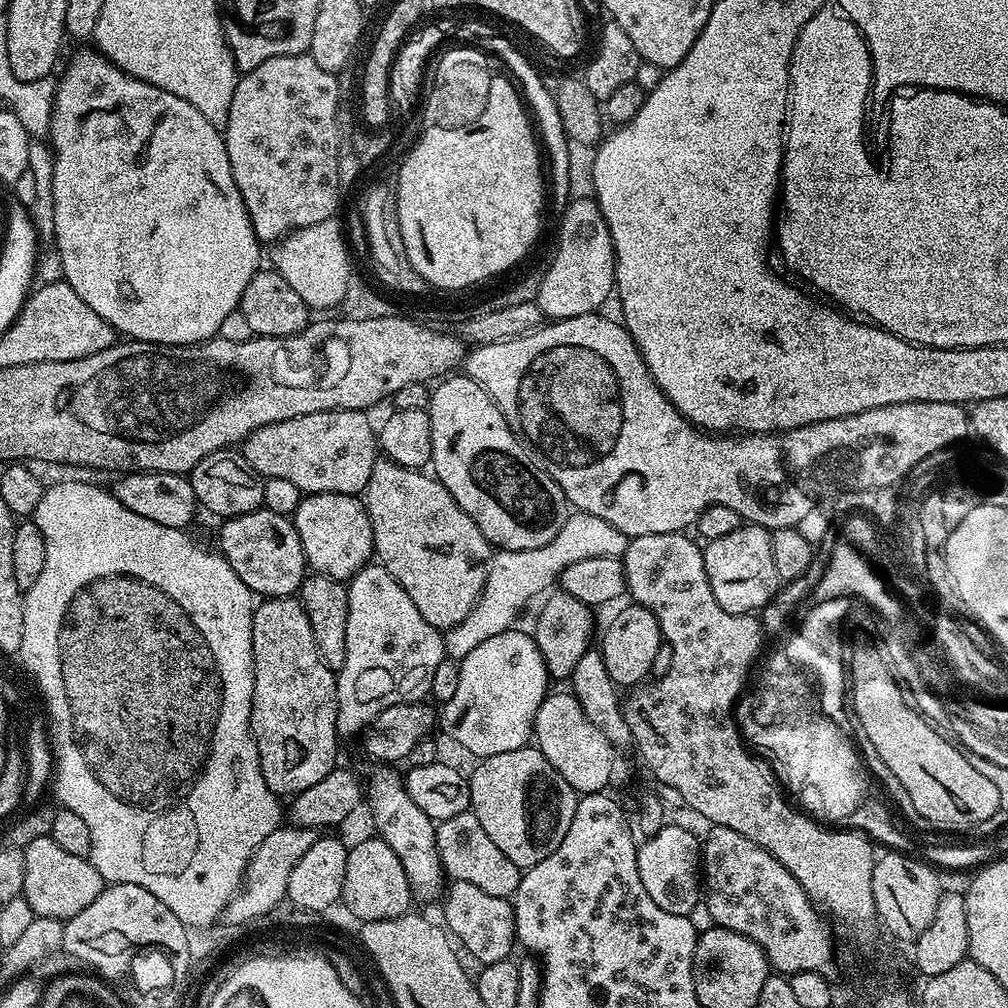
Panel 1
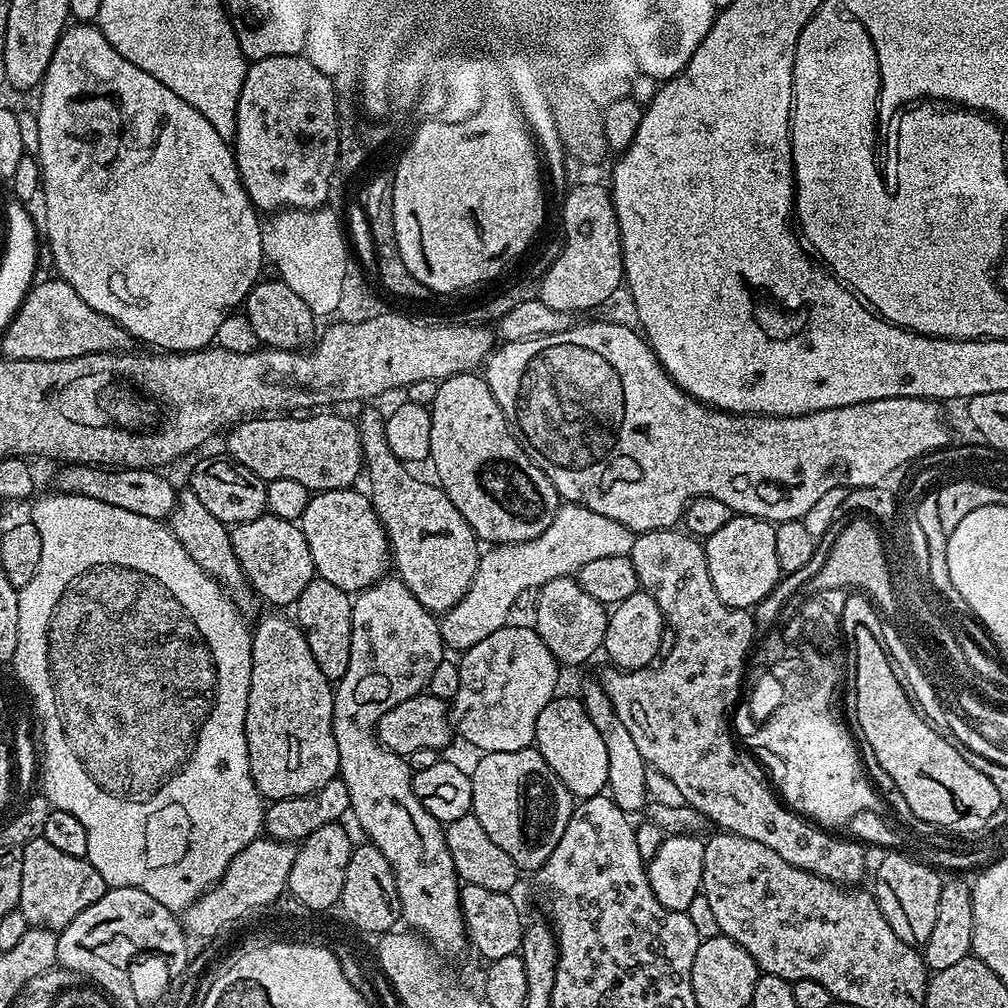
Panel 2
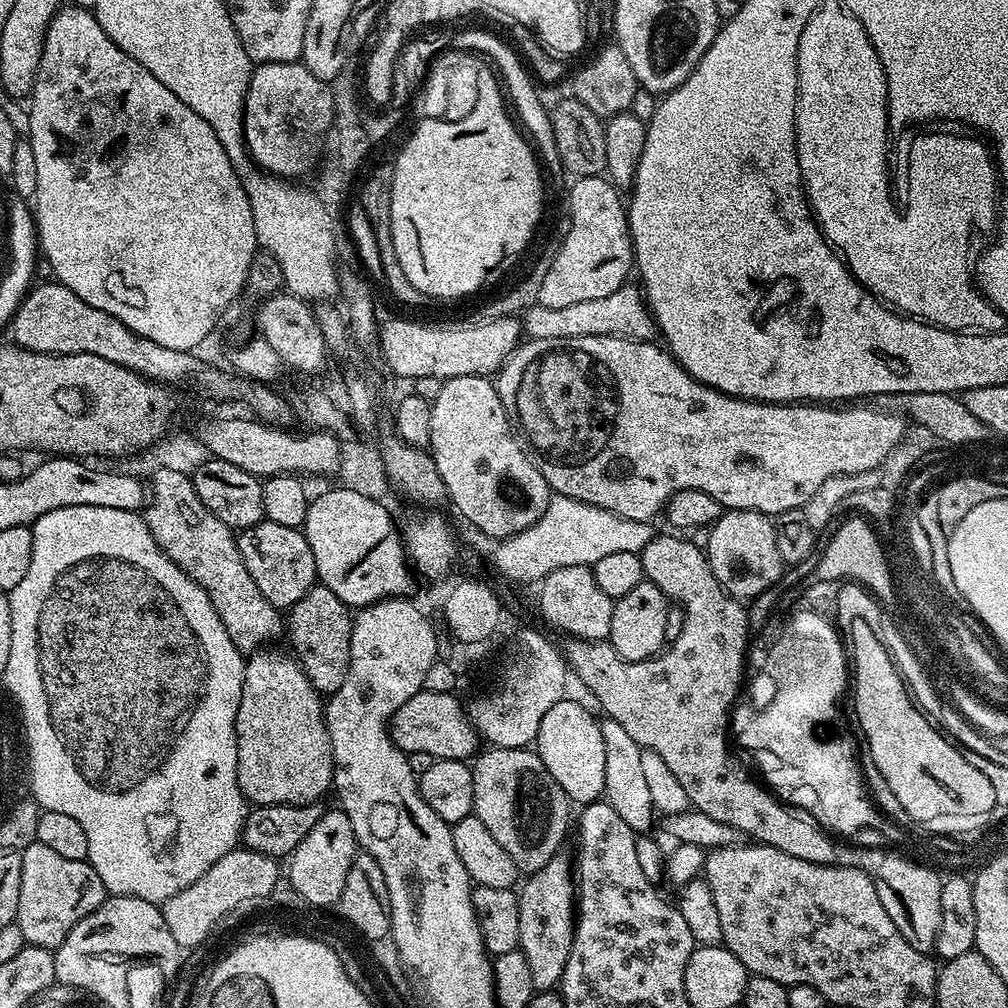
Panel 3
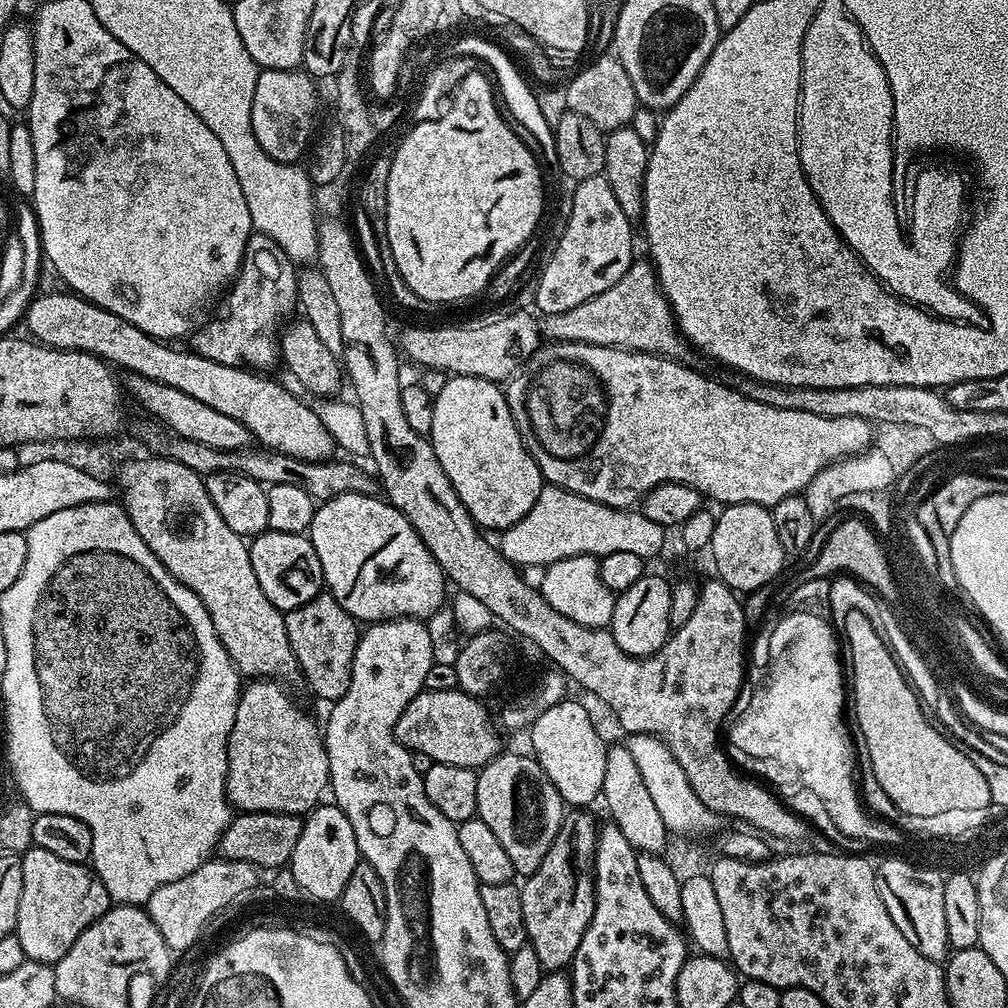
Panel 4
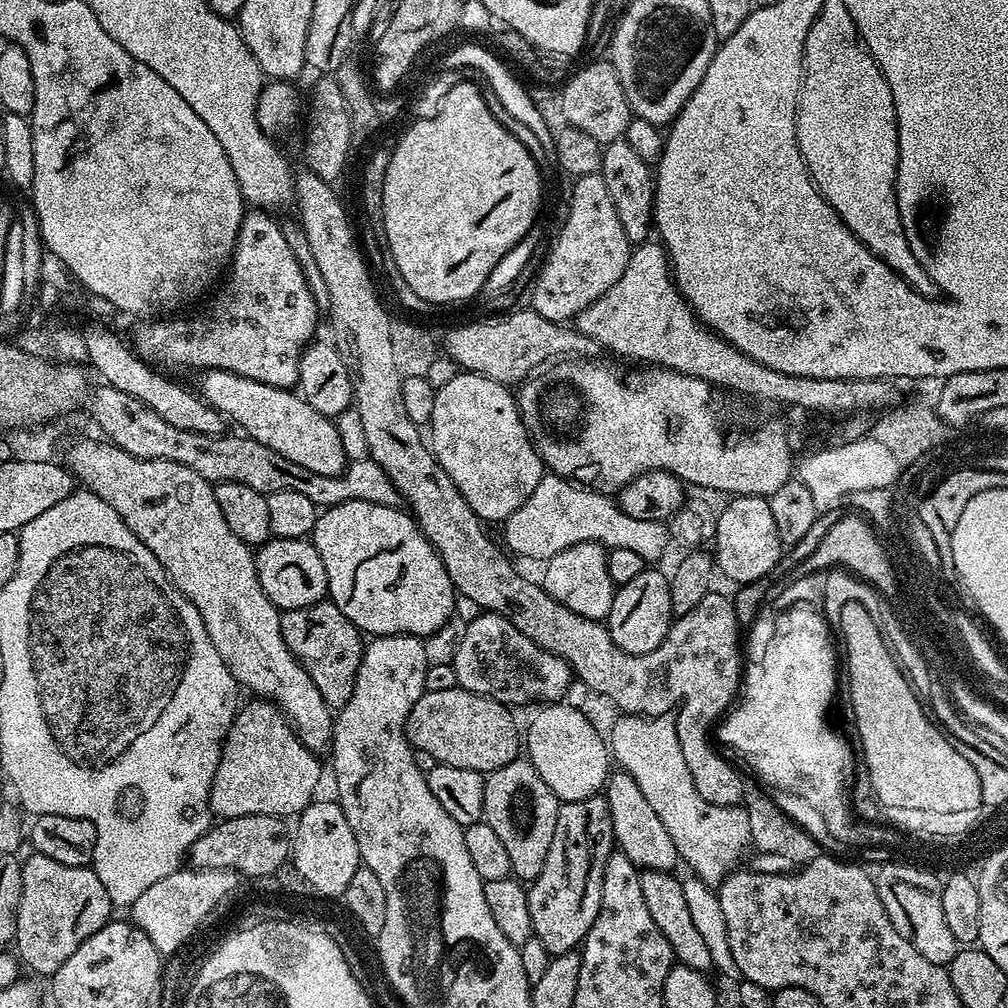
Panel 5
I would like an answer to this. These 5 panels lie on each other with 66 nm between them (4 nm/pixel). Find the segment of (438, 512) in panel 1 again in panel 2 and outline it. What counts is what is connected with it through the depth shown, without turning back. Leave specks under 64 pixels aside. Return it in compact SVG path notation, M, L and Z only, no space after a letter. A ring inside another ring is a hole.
M364 406L360 412L360 420L358 419L358 427L360 429L360 445L362 446L362 454L364 455L363 471L366 473L366 480L368 476L368 488L366 487L367 495L372 502L372 509L378 514L380 524L384 527L385 534L388 535L388 550L390 553L390 564L394 569L396 567L395 575L404 583L410 590L410 594L414 594L414 598L418 598L418 602L422 602L422 606L426 611L433 614L443 614L449 612L457 602L466 594L466 590L470 586L470 582L474 582L474 574L478 570L478 562L482 555L481 545L478 543L478 537L474 529L466 522L466 518L462 518L462 514L458 514L458 506L454 506L454 502L450 502L450 498L444 492L444 489L437 486L435 483L427 484L424 480L419 480L415 476L413 469L404 461L394 454L394 450L390 450L390 446L386 442L386 426L384 421L386 419L385 413L379 412L378 409L372 408L376 406Z

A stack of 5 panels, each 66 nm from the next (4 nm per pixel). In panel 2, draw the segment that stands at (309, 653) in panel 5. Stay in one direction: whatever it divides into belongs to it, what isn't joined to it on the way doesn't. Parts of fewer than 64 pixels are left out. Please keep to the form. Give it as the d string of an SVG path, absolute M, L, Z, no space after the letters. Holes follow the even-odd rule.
M313 578L294 605L294 619L306 638L306 646L310 646L310 654L314 654L314 662L318 662L318 670L333 682L339 682L346 674L346 666L350 666L350 634L354 630L352 601L353 597L334 586L334 582Z

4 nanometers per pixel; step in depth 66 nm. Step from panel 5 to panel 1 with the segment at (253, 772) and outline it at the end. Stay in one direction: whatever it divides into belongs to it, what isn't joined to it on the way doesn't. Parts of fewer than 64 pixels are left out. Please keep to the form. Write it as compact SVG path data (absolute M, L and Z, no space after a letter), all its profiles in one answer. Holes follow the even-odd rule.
M273 596L255 605L252 613L252 665L254 666L254 694L250 722L252 736L260 759L262 776L270 790L280 798L291 798L302 790L322 782L326 774L337 767L336 719L338 718L337 673L326 666L310 630L304 605L296 596Z

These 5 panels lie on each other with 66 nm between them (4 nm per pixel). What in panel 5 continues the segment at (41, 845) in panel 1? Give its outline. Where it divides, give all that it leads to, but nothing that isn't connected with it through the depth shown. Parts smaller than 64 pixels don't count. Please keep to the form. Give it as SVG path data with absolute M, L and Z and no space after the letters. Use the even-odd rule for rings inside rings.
M32 854L27 861L23 861L20 869L22 874L22 890L20 891L20 905L16 915L15 951L18 953L25 969L33 968L41 972L44 978L51 978L54 973L98 930L114 916L114 905L110 894L106 894L106 886L102 886L102 878L93 868L79 868L78 866L62 866L62 862L54 862L54 858L46 858L39 854Z

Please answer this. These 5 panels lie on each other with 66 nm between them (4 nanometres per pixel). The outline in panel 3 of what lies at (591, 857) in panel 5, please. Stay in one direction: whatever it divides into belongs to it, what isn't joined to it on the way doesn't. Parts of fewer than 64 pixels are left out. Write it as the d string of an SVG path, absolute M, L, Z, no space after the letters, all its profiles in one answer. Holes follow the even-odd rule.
M557 854L550 858L542 870L531 873L518 888L519 949L526 954L526 962L530 965L530 974L534 974L534 986L538 992L553 991L559 985L576 933L578 901L574 860L571 855L564 855Z

